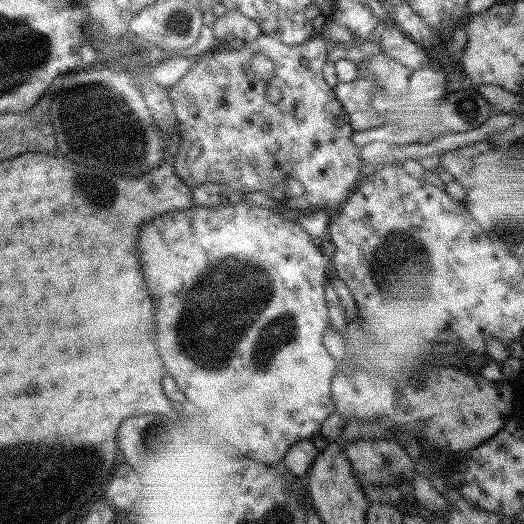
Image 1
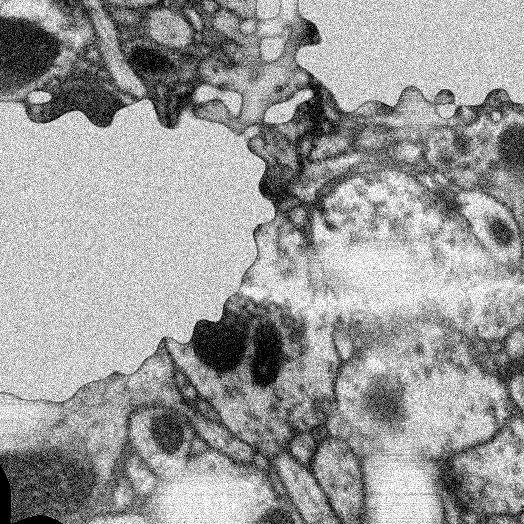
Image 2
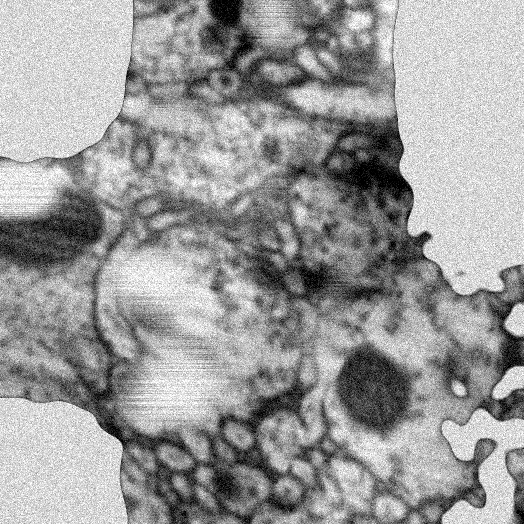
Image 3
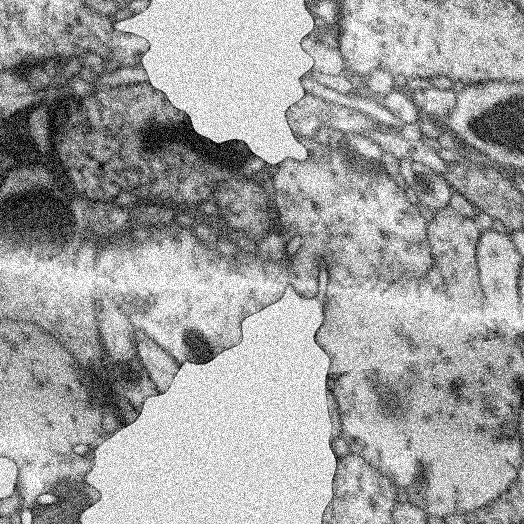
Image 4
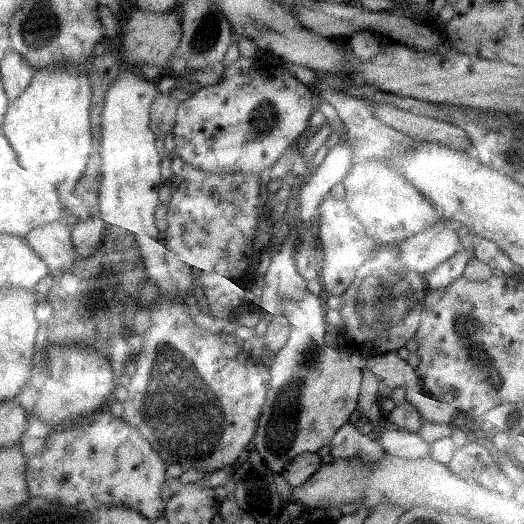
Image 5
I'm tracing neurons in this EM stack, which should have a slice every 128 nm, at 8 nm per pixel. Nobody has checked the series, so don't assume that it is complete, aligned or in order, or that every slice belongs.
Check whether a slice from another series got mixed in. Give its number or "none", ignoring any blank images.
5

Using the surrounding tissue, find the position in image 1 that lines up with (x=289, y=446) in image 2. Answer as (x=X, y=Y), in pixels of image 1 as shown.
(x=279, y=446)

